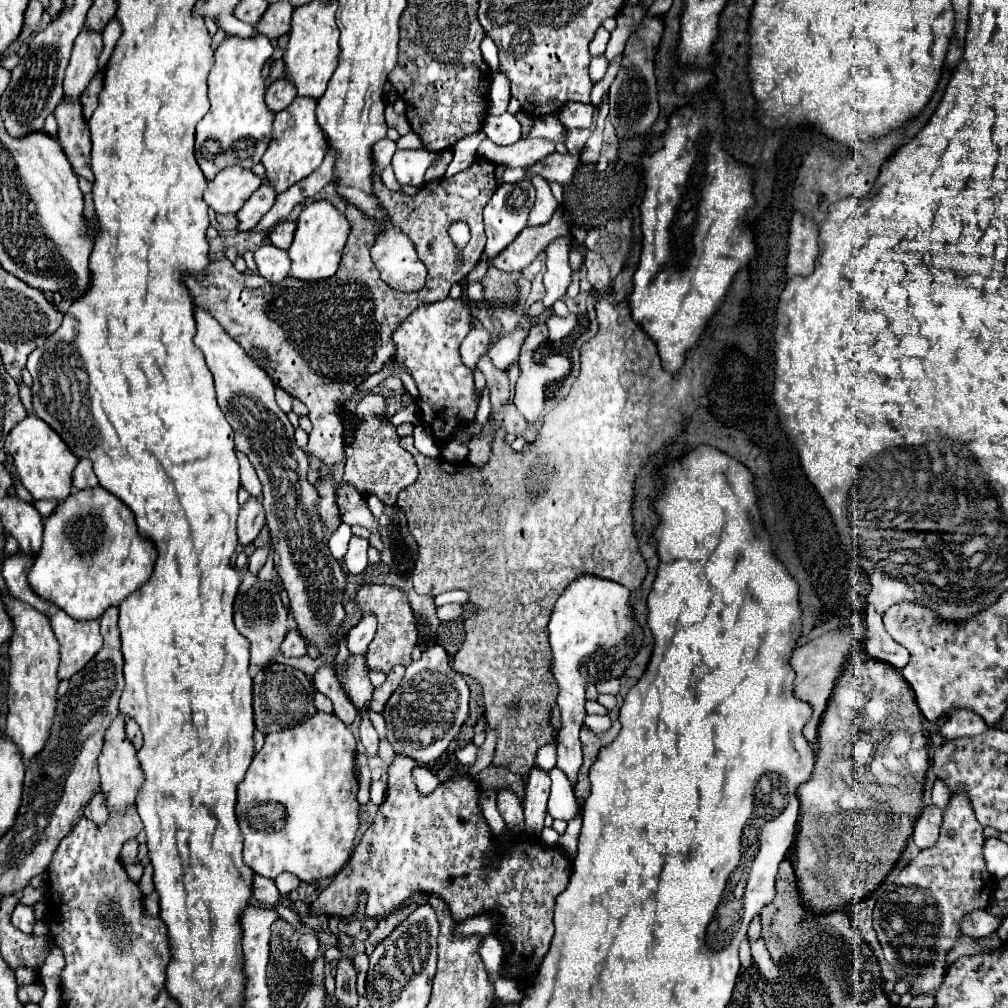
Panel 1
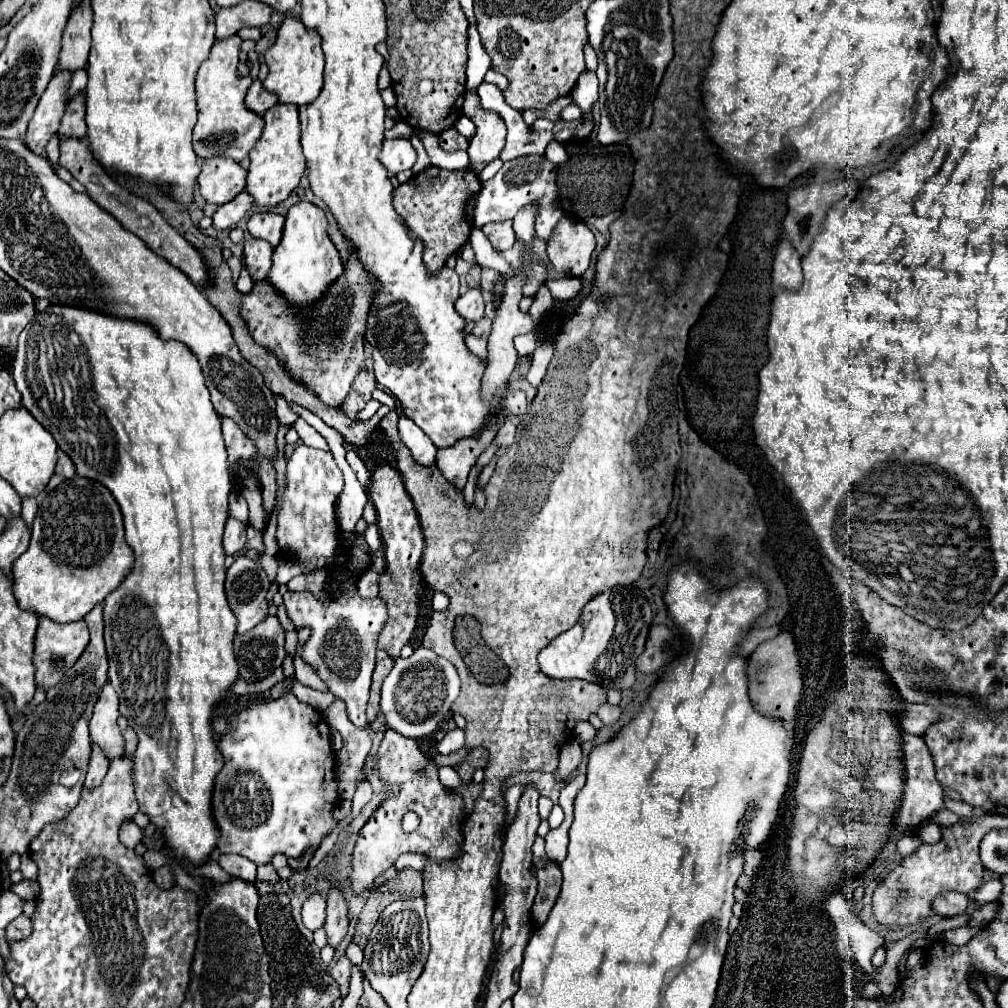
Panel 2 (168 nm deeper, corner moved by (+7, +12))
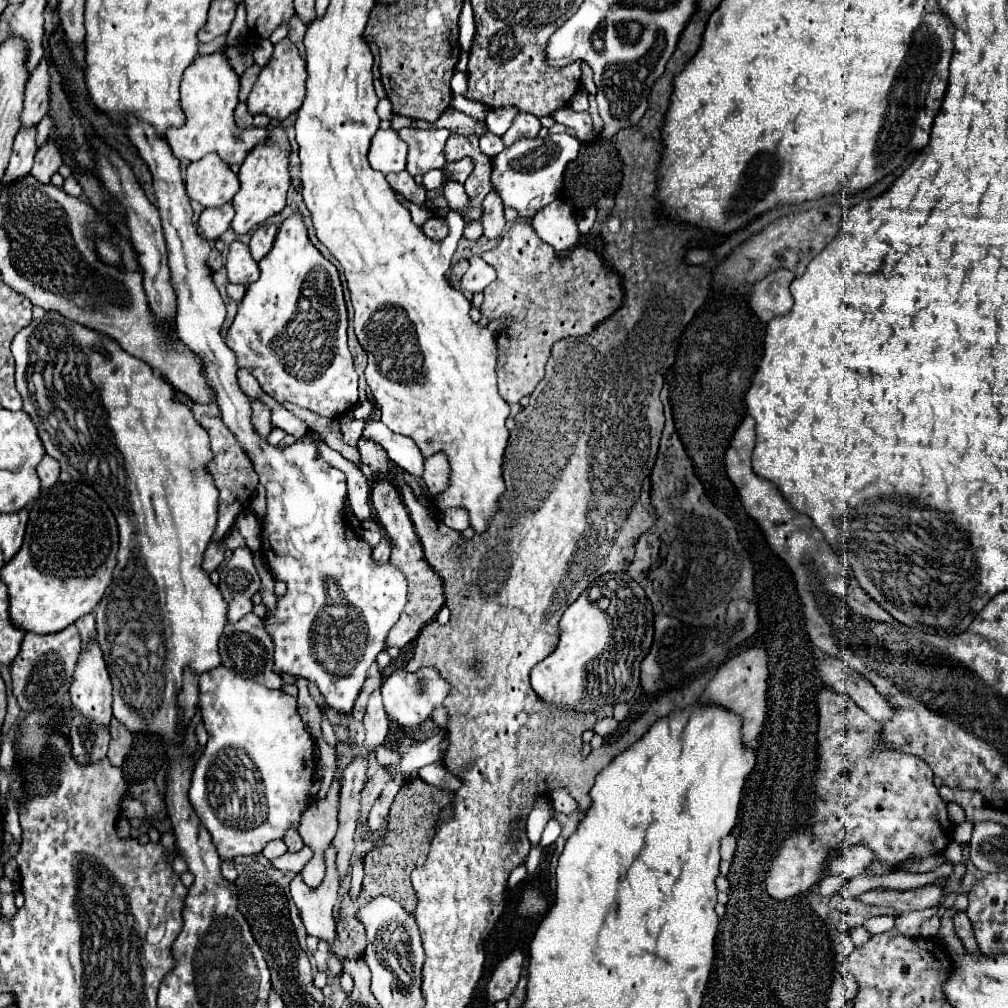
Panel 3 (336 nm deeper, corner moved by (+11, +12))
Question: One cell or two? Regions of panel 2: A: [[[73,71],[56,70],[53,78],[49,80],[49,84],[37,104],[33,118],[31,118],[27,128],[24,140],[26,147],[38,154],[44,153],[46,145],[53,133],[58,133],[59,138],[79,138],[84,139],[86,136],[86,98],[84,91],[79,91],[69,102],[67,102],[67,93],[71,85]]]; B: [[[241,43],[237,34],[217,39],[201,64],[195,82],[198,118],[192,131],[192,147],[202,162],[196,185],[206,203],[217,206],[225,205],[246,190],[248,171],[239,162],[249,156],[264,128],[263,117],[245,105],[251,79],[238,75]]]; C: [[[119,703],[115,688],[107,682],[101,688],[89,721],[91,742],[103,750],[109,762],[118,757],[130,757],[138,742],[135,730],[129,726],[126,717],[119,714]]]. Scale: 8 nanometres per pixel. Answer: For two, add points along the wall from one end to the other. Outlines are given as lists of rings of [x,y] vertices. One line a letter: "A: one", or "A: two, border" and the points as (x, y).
A: two, border (68, 102), (60, 118), (58, 129), (55, 131)
B: two, border (201, 161), (211, 156), (226, 155), (238, 162)
C: two, border (120, 716), (117, 719), (117, 725), (124, 739), (125, 755)

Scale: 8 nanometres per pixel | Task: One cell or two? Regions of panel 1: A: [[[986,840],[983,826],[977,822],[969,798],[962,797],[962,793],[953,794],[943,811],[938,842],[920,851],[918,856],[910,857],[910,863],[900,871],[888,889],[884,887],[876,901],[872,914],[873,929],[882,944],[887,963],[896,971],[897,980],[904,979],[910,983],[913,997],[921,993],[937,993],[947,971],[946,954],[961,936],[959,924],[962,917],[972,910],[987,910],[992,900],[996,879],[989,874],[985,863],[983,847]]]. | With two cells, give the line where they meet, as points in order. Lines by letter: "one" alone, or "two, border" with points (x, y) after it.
A: one

